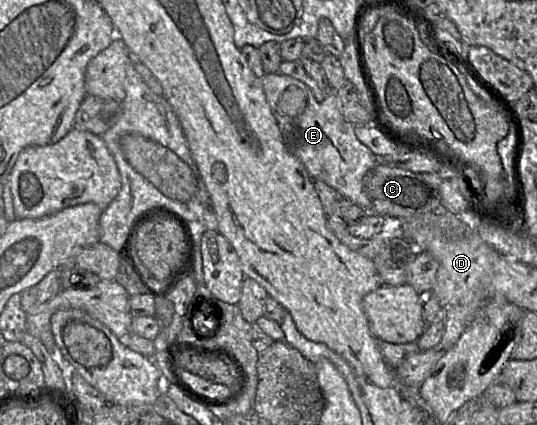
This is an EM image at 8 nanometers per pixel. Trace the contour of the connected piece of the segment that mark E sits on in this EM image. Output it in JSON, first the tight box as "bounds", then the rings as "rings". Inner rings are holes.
{"bounds":[261,73,380,211],"rings":[[[281,73],[265,74],[261,84],[285,146],[303,163],[311,178],[324,181],[355,204],[371,211],[364,179],[380,158],[357,138],[355,126],[344,118],[337,96],[328,95],[319,102],[306,84]],[[286,90],[304,90],[307,93],[307,106],[301,114],[290,117],[278,111],[279,99]]]}

